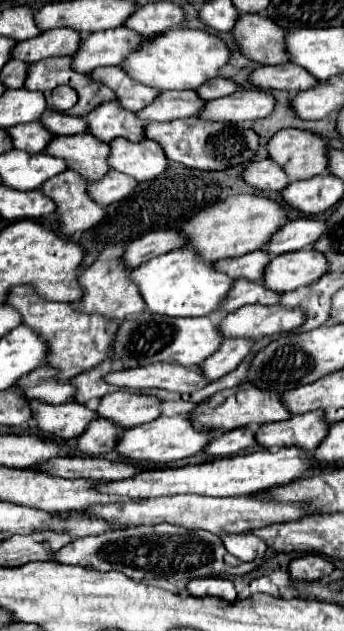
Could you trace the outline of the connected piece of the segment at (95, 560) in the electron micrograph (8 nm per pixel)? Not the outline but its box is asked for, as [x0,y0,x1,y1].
[52,525,258,583]

